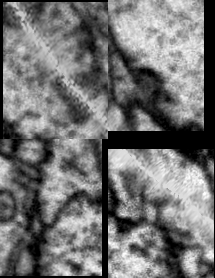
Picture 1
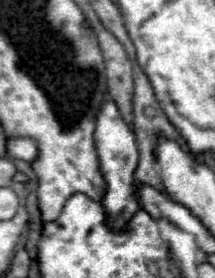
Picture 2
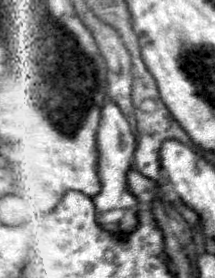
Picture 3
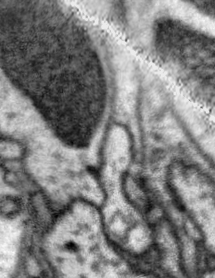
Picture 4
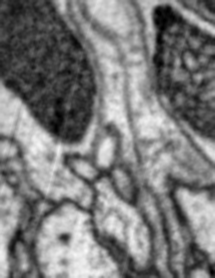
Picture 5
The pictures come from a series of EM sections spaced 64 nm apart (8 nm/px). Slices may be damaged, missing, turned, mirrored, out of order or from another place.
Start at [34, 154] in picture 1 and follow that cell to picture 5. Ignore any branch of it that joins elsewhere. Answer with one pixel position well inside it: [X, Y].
[1, 149]

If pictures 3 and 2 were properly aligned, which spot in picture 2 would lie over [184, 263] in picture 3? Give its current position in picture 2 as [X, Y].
[182, 274]

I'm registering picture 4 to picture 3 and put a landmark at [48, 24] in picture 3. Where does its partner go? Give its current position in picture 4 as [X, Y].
[55, 29]

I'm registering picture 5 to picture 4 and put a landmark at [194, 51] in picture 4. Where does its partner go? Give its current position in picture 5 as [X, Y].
[200, 57]

